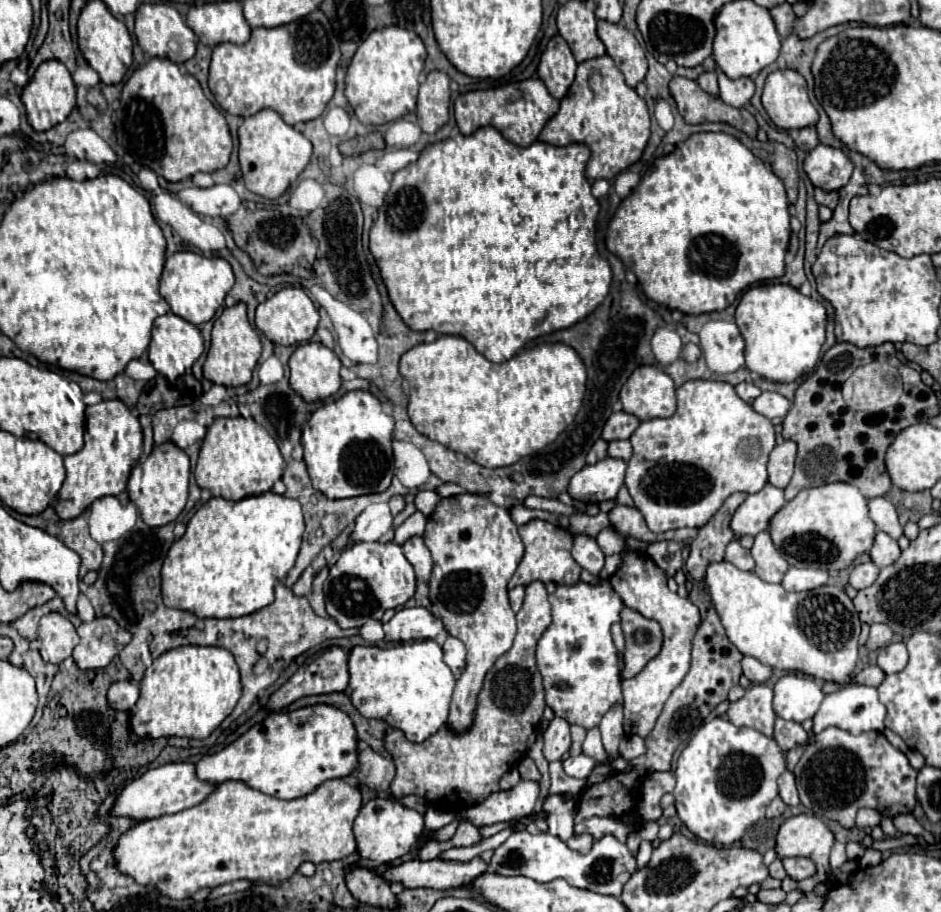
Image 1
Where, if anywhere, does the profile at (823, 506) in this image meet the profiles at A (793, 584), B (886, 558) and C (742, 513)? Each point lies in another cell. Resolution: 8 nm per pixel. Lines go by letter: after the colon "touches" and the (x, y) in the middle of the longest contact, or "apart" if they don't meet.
A: touches (809, 567)
B: touches (873, 542)
C: touches (776, 514)

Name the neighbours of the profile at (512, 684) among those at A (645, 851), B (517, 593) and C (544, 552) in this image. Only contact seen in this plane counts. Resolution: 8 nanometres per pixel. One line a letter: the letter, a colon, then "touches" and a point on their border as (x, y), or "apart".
A: apart
B: touches (523, 601)
C: touches (535, 580)

